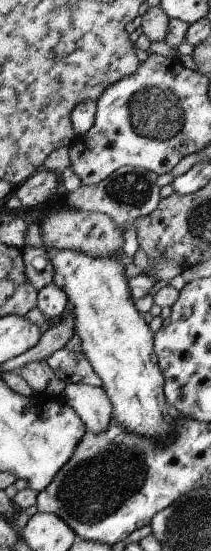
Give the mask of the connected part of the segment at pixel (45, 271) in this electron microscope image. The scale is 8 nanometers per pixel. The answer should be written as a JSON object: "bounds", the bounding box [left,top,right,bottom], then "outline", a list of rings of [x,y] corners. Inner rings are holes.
{"bounds":[19,245,53,291],"outline":[[[23,245],[19,250],[22,252],[22,263],[27,282],[36,291],[51,283],[53,267],[49,262],[46,250],[43,247],[27,245]]]}

